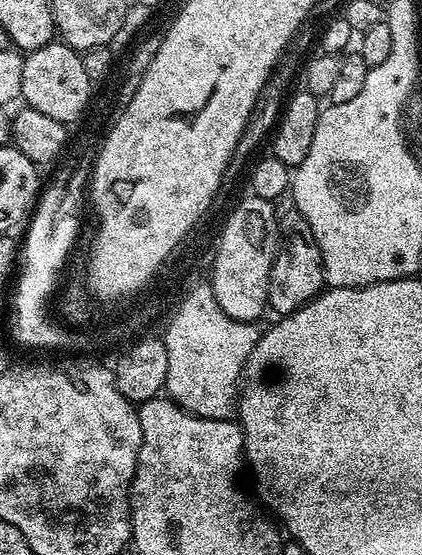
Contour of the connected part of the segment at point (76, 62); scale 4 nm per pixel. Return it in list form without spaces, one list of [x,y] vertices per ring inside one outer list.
[[[53,41],[36,51],[23,55],[21,69],[21,99],[37,113],[46,113],[53,121],[74,125],[83,115],[87,102],[93,99],[93,82],[85,73],[83,56],[62,41]]]

